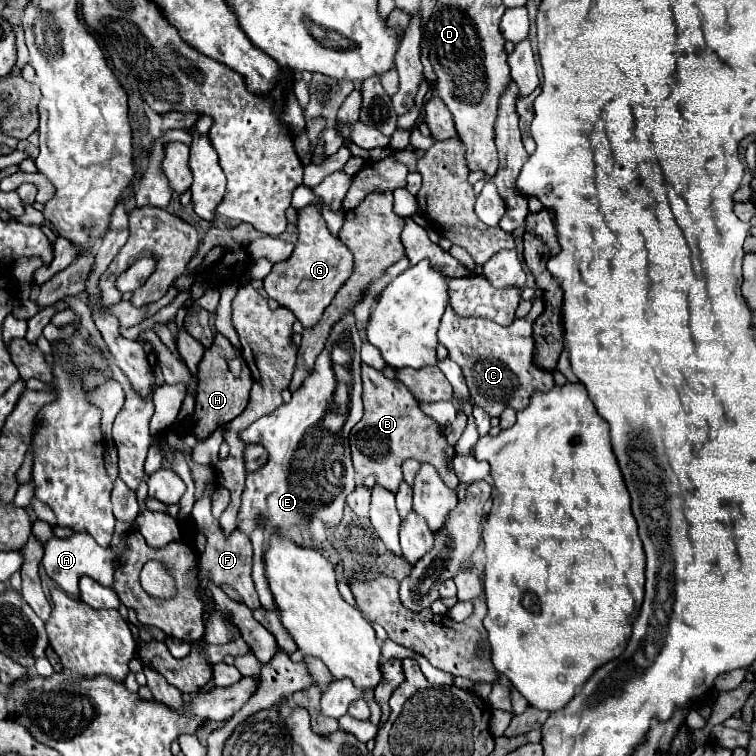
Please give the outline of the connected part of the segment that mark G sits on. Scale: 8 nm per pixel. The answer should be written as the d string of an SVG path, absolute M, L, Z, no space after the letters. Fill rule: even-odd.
M307 206L299 210L299 240L295 252L289 260L273 264L271 274L265 278L265 292L279 302L279 306L289 308L303 328L313 328L335 298L337 290L351 278L351 272L353 256L349 248L329 232L321 212L315 206Z

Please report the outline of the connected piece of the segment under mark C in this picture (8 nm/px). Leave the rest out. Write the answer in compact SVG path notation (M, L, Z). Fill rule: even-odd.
M543 298L533 300L533 308L525 318L517 318L511 326L501 326L483 318L461 318L451 308L445 310L439 326L439 342L449 350L449 358L459 364L465 384L471 390L471 402L483 406L489 416L501 416L505 408L523 410L535 390L551 390L553 374L543 372L533 362L533 322L543 312Z

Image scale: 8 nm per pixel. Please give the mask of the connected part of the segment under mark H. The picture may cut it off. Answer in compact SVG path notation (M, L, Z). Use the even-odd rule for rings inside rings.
M221 334L215 336L213 344L205 350L201 362L199 362L199 386L197 386L197 402L195 402L195 414L193 414L193 426L191 432L197 436L197 440L207 438L215 428L231 422L235 416L239 416L247 402L249 402L249 392L253 386L251 372L241 370L239 374L231 374L227 368L227 360L231 358L241 358L241 352L229 344L229 340Z

